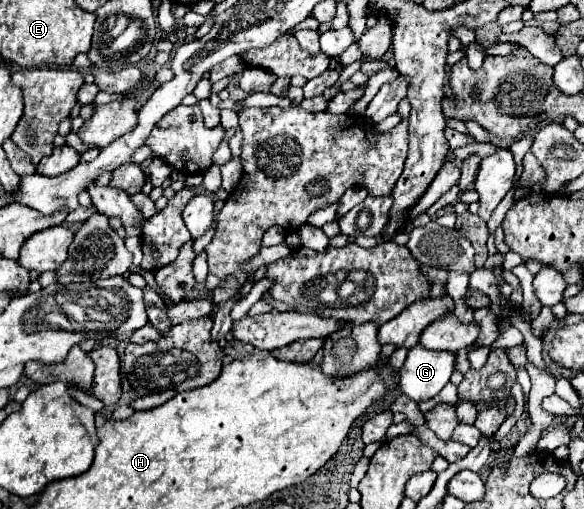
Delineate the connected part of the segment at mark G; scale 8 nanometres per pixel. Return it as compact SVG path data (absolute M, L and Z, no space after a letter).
M416 345L408 351L408 357L400 367L400 391L416 403L428 401L450 381L452 371L452 353L428 351Z

